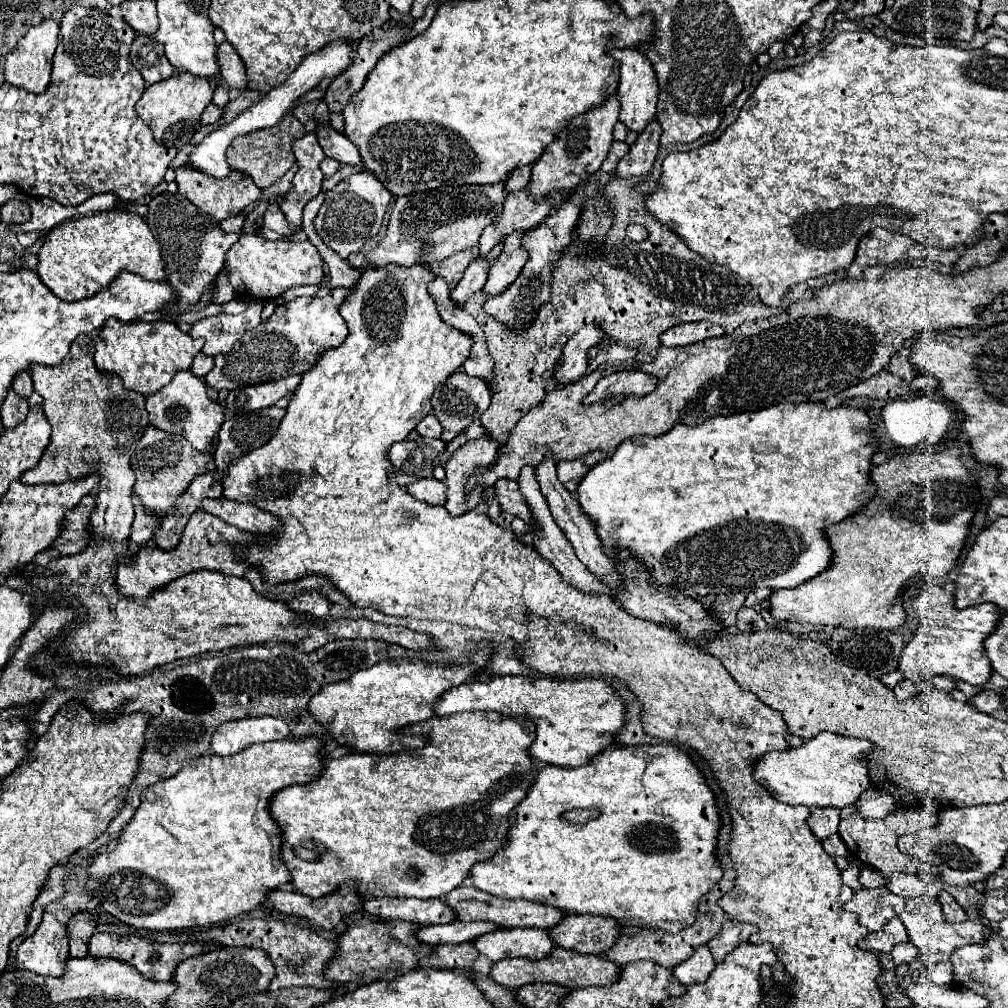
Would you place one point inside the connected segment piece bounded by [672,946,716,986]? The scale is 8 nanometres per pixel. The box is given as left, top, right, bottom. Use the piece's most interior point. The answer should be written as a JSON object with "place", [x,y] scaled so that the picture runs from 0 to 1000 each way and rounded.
{"place":[691,960]}

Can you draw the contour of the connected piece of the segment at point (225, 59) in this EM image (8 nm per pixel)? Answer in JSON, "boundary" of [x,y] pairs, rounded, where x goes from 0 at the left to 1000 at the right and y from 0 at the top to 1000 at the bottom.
{"boundary":[[[222,42],[216,46],[216,63],[218,63],[218,75],[224,79],[228,87],[242,89],[246,83],[242,62],[238,60],[236,52],[230,48],[228,42]]]}

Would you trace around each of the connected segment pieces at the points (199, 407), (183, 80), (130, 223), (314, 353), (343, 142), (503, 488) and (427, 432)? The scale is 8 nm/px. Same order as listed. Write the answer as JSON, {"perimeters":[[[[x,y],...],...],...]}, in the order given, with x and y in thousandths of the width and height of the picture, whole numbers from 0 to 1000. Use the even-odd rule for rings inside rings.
{"perimeters":[[[[188,367],[177,369],[169,381],[159,385],[155,391],[147,393],[145,407],[153,425],[185,433],[185,437],[188,437],[190,444],[194,444],[196,448],[208,448],[208,440],[222,419],[222,405],[206,395],[204,381],[198,375],[194,375]]],[[[173,73],[167,79],[155,81],[145,87],[135,103],[137,115],[149,125],[157,143],[179,149],[198,127],[198,113],[210,101],[210,85],[206,79],[194,77],[190,73]]],[[[125,208],[99,210],[89,216],[77,216],[62,220],[44,234],[44,244],[38,250],[38,274],[42,280],[65,300],[89,296],[109,284],[119,270],[139,272],[151,280],[165,280],[167,270],[159,254],[147,222]]],[[[331,286],[323,296],[294,296],[278,302],[264,319],[246,327],[226,351],[212,353],[212,365],[204,371],[202,379],[214,387],[232,387],[236,383],[270,379],[290,371],[300,373],[313,361],[317,351],[337,343],[345,333],[343,319],[337,313],[337,304],[345,292],[345,286]]],[[[315,125],[313,135],[315,135],[315,141],[323,155],[335,159],[337,163],[347,163],[347,165],[359,167],[359,155],[355,151],[355,147],[343,135],[335,133],[327,125]]],[[[494,476],[492,478],[492,484],[486,488],[490,494],[494,494],[496,502],[500,508],[506,508],[514,514],[518,514],[524,522],[530,522],[530,514],[528,514],[528,508],[514,484],[514,478],[512,476]]],[[[427,411],[427,413],[423,413],[417,421],[415,421],[415,425],[413,425],[413,429],[417,431],[417,433],[425,433],[425,435],[435,435],[437,431],[438,431],[438,423],[437,423],[437,419]]]]}

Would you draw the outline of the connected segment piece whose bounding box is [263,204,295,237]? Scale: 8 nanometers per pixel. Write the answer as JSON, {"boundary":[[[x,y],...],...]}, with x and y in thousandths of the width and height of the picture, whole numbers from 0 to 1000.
{"boundary":[[[276,202],[267,203],[261,214],[261,223],[283,235],[293,231],[293,228],[285,222]]]}

